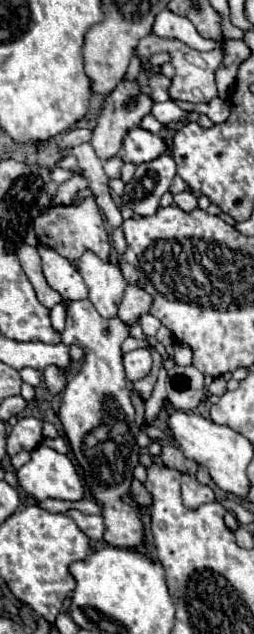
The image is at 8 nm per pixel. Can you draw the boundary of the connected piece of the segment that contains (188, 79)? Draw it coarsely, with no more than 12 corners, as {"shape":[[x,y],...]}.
{"shape":[[153,33],[139,55],[169,53],[177,69],[173,101],[207,103],[217,95],[219,49],[201,53]]}

